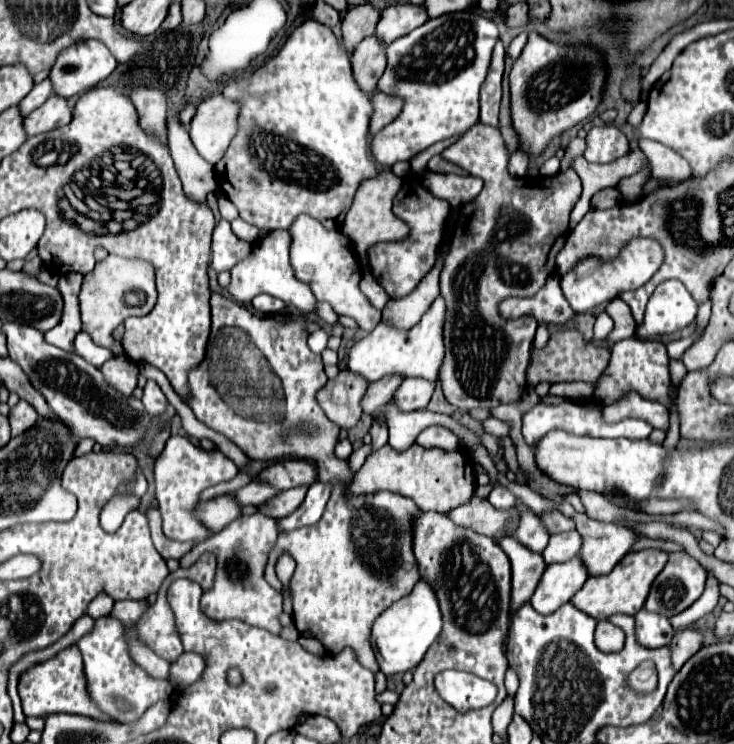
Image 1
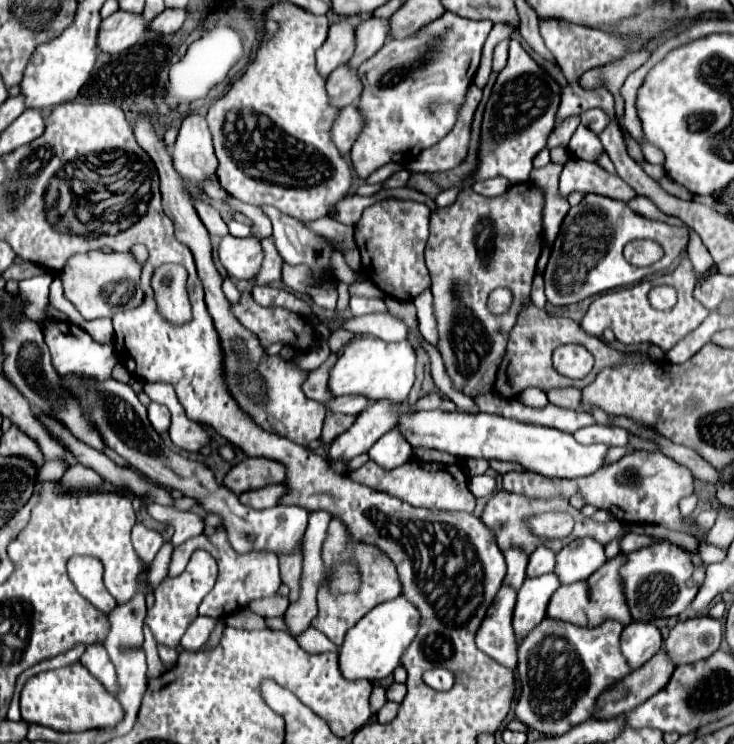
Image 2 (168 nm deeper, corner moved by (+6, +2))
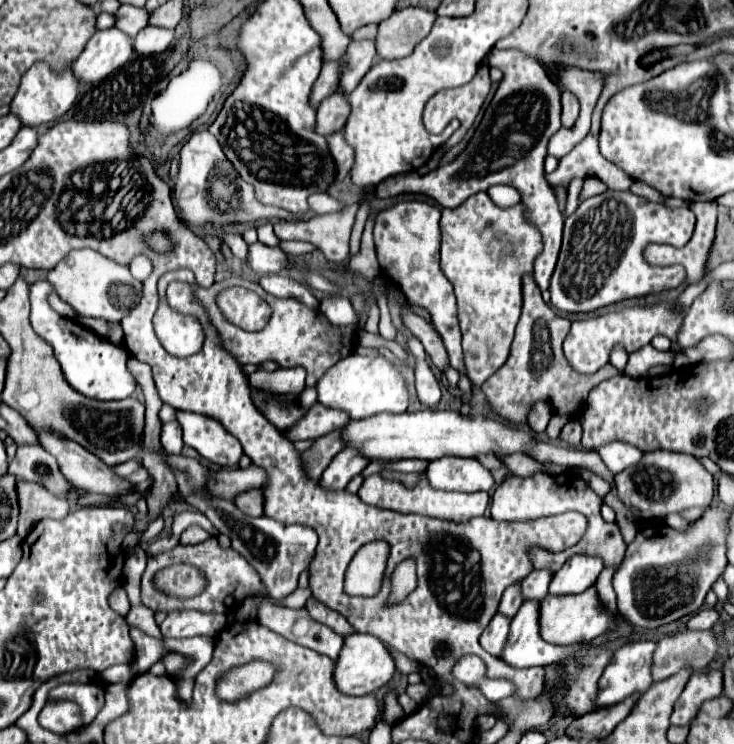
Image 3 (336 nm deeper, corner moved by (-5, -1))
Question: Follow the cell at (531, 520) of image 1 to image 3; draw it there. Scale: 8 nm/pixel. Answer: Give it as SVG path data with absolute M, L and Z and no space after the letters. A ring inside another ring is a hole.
M513 584L505 590L505 594L501 598L501 604L499 604L499 612L507 618L513 618L521 604L523 604L523 598L519 598L519 584Z

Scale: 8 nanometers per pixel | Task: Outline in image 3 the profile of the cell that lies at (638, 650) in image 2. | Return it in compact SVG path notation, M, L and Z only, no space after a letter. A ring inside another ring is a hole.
M627 642L625 646L621 646L615 654L613 660L609 662L609 666L605 668L605 672L599 678L599 690L597 690L597 698L595 698L595 706L593 710L599 708L609 708L615 706L619 702L623 702L625 698L629 698L631 694L639 694L645 692L653 680L651 680L651 654L655 650L655 642Z

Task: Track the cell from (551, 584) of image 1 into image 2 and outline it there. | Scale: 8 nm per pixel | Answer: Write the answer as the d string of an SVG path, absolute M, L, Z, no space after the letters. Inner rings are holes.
M546 573L534 579L526 579L518 591L518 601L514 607L514 631L516 637L526 635L544 619L546 607L554 591L560 587L560 579L554 573Z

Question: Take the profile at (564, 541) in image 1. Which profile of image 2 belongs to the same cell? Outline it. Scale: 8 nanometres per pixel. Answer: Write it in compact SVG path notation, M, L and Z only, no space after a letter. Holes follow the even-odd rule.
M542 545L530 555L528 563L528 577L538 577L544 573L552 573L556 567L556 551Z

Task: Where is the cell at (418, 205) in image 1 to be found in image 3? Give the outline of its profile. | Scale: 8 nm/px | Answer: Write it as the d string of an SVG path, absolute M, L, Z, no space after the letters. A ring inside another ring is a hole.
M399 202L377 216L373 236L383 276L393 284L399 282L403 294L407 296L409 306L419 306L429 312L431 324L443 336L445 348L451 358L451 366L459 374L465 374L455 294L451 282L443 276L443 270L439 266L439 246L441 246L439 218L441 210L435 206L429 206L425 202Z

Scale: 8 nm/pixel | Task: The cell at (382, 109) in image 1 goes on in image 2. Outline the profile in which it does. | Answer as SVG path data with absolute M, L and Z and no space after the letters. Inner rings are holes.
M352 103L340 111L336 127L332 127L332 139L336 147L340 147L340 151L346 155L352 149L352 143L362 133L362 129L364 129L364 117L358 111L358 105Z

